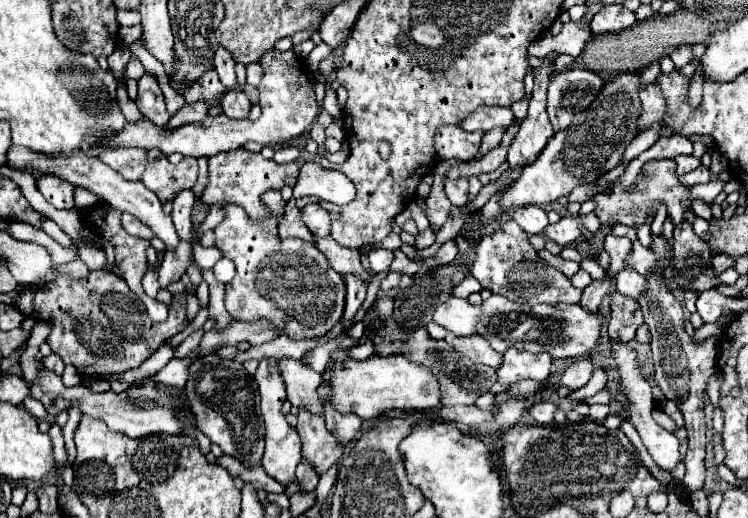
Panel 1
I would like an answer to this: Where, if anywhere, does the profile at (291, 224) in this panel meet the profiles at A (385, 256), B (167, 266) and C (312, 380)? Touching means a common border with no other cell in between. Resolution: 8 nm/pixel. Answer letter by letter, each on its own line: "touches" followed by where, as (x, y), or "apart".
A: apart
B: apart
C: apart

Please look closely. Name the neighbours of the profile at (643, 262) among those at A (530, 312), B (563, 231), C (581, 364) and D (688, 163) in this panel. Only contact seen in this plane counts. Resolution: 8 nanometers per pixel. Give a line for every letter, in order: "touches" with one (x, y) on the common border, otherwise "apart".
A: apart
B: apart
C: apart
D: apart

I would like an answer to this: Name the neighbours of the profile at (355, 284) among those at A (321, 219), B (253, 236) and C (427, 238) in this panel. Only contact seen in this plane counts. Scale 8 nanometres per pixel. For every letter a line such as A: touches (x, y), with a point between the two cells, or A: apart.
A: apart
B: touches (345, 297)
C: apart

